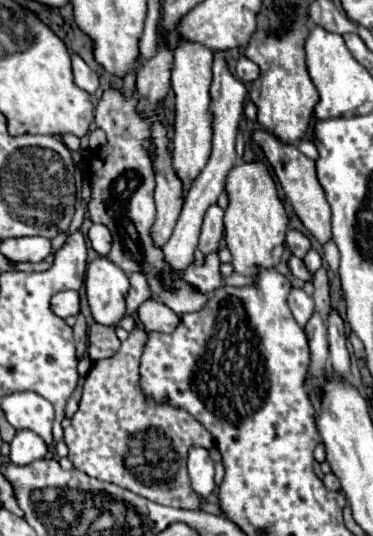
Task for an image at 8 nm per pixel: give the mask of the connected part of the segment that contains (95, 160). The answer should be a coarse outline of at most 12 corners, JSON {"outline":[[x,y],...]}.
{"outline":[[106,90],[90,158],[88,214],[112,234],[108,258],[142,272],[178,316],[210,296],[166,262],[156,222],[150,138],[134,108]]}

